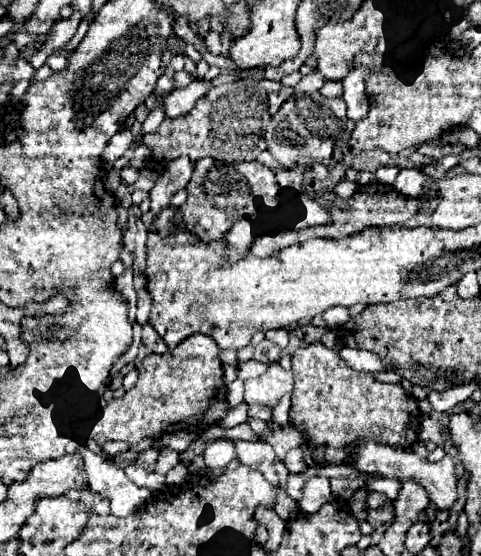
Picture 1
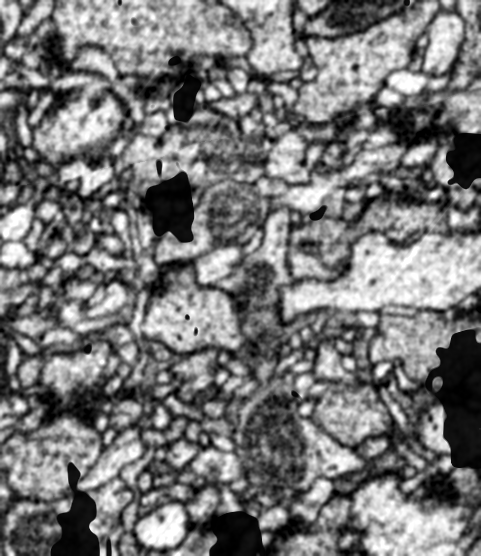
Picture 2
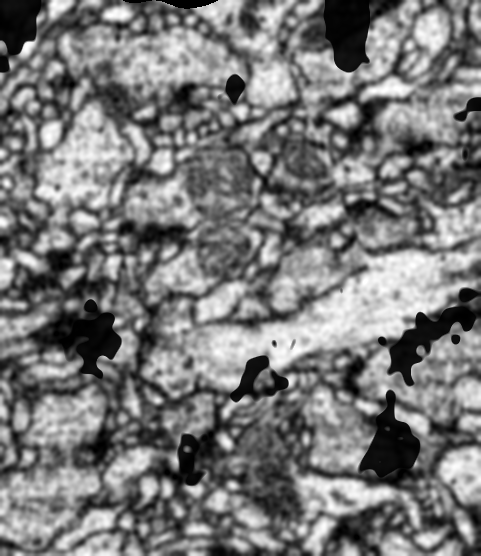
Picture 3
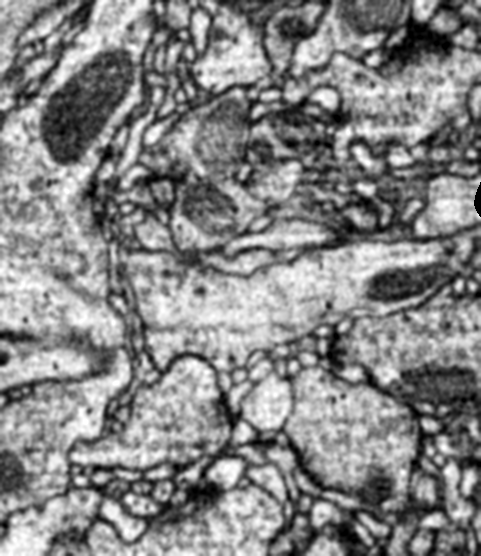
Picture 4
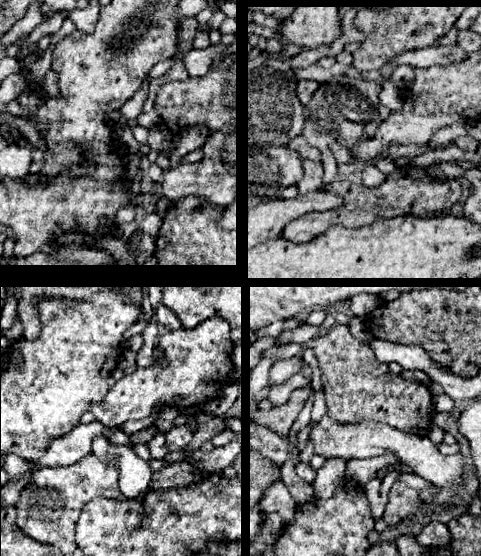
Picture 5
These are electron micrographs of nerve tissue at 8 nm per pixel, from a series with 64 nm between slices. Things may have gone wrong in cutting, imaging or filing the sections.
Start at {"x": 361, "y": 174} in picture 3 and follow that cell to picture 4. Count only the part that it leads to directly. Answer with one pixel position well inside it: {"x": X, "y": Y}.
{"x": 408, "y": 100}

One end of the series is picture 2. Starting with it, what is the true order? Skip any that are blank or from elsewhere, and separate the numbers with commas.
2, 3, 5, 1, 4

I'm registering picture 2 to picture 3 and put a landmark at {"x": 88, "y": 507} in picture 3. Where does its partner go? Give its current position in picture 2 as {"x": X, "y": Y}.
{"x": 87, "y": 460}

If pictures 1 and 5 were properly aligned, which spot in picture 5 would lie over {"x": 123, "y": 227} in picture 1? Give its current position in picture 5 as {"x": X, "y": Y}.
{"x": 138, "y": 182}

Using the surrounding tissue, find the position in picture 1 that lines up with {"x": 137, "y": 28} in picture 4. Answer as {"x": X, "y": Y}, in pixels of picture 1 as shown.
{"x": 165, "y": 1}

